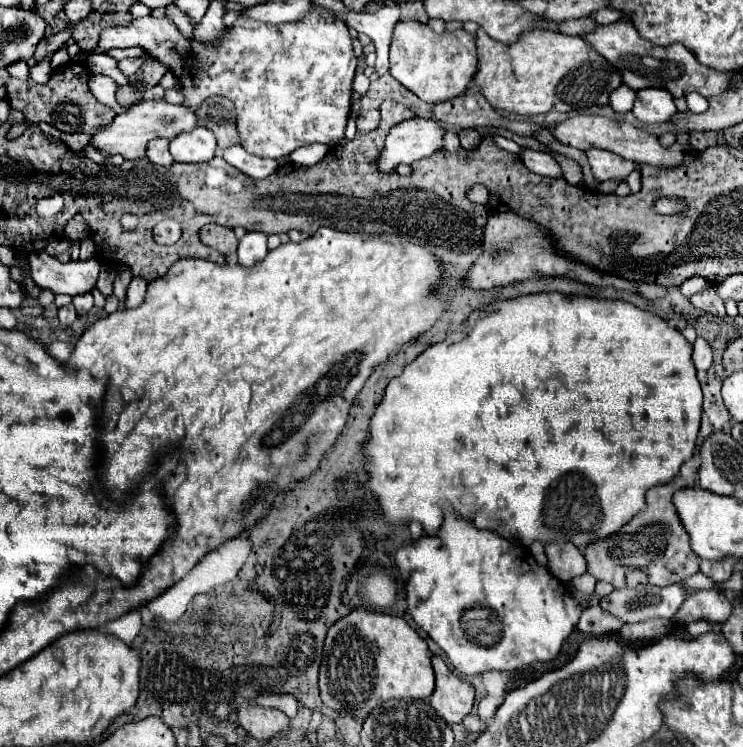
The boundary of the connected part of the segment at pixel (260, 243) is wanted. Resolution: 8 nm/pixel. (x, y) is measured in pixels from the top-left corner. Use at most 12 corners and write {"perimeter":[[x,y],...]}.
{"perimeter":[[248,232],[238,244],[238,264],[254,266],[268,254],[266,236]]}

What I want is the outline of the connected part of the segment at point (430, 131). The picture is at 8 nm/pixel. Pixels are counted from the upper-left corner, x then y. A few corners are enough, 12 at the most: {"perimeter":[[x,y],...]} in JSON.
{"perimeter":[[428,118],[396,124],[378,158],[382,172],[442,148],[446,128]]}

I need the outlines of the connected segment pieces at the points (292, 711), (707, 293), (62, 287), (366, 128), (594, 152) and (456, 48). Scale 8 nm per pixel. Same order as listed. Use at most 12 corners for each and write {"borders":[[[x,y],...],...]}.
{"borders":[[[258,694],[260,706],[296,716],[298,702],[292,694]],[[708,288],[688,298],[690,304],[708,314],[726,316],[724,302]],[[44,250],[28,256],[32,280],[78,296],[96,284],[100,264],[62,264]],[[368,110],[356,118],[360,134],[372,132],[380,122],[378,110]],[[586,150],[598,182],[624,180],[636,166],[608,150]],[[398,22],[390,74],[420,100],[462,94],[474,34]]]}

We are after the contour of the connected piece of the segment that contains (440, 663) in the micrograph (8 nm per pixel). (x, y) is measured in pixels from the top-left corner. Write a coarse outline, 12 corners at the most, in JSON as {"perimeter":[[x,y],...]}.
{"perimeter":[[432,656],[434,710],[462,722],[474,704],[474,686]]}

